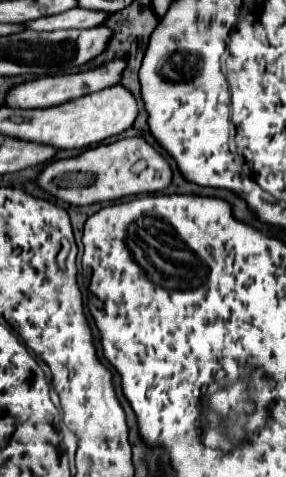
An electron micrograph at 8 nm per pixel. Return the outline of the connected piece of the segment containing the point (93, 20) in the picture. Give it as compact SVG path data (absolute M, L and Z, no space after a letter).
M72 8L72 10L56 14L56 16L44 16L40 20L32 20L32 24L26 24L24 28L26 30L36 30L36 32L70 30L70 28L94 28L94 26L100 26L106 16L108 16L106 12Z

